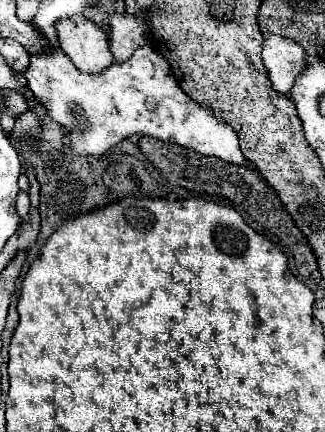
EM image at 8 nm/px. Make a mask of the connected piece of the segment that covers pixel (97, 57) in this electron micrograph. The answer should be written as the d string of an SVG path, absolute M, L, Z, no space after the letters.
M84 17L62 19L56 25L60 49L84 73L102 73L114 63L110 57L110 39L94 21Z

